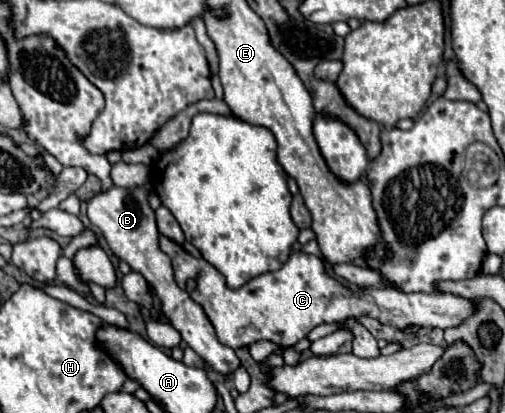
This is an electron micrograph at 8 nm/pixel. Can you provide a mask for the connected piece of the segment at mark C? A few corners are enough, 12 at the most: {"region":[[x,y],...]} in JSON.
{"region":[[160,234],[174,280],[230,348],[290,348],[324,322],[370,316],[406,330],[458,326],[474,302],[350,290],[296,250],[230,290]]}

